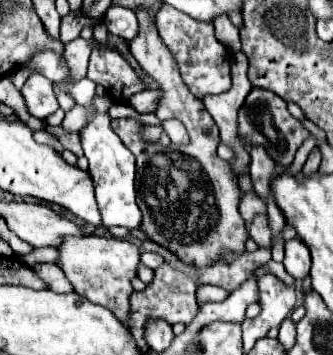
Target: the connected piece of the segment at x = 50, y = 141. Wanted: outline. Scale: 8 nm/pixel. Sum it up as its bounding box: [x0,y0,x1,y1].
[34,130,63,155]

